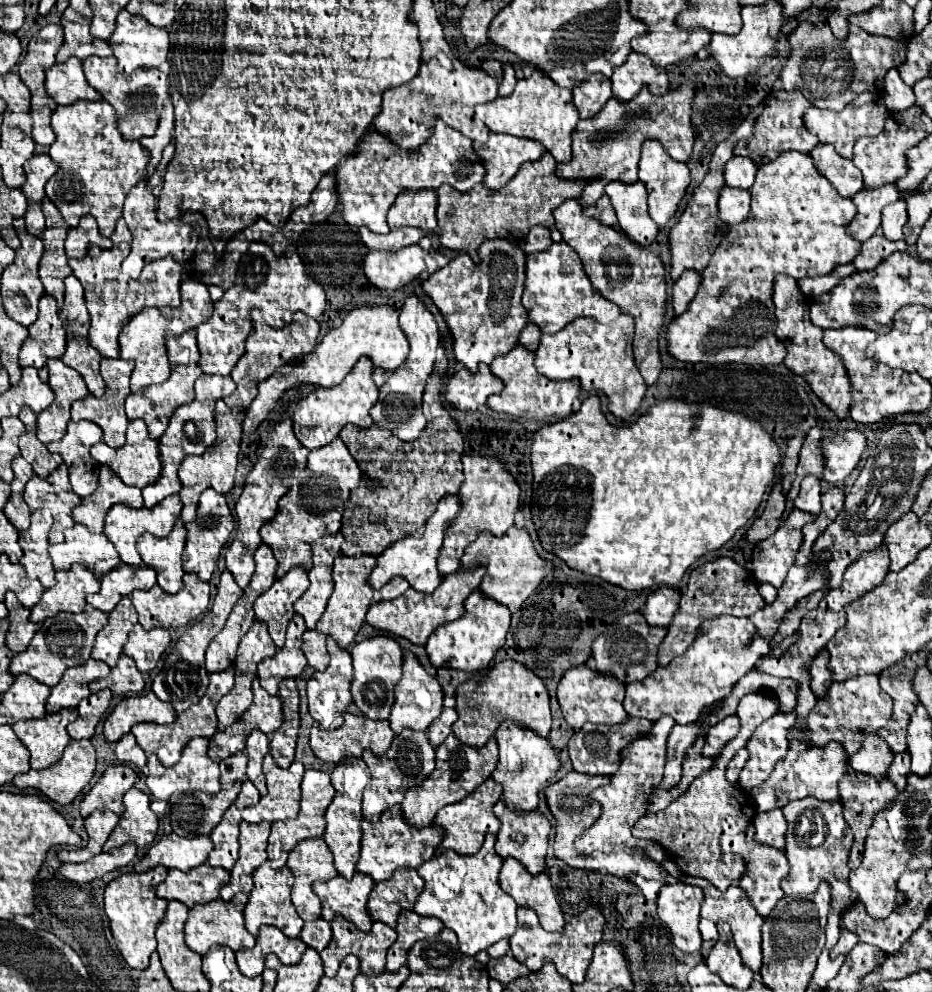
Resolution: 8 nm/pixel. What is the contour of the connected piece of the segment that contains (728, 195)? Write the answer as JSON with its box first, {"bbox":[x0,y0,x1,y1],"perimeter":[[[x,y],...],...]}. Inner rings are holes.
{"bbox":[718,187,752,225],"perimeter":[[[734,187],[722,189],[722,197],[718,201],[720,217],[728,225],[742,223],[750,215],[750,201],[752,197],[750,197],[750,191],[746,189],[734,189]]]}

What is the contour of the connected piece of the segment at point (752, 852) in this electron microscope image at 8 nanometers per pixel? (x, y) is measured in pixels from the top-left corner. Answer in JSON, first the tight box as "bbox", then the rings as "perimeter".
{"bbox":[722,825,790,917],"perimeter":[[[750,825],[750,829],[746,829],[746,831],[742,831],[742,833],[734,835],[734,837],[728,837],[728,839],[722,843],[722,849],[734,851],[734,853],[738,853],[738,855],[742,855],[742,857],[752,857],[752,859],[748,861],[750,869],[746,871],[746,877],[742,877],[740,887],[748,893],[750,903],[752,903],[752,907],[758,911],[758,915],[762,913],[762,917],[768,917],[768,913],[772,911],[772,907],[776,907],[776,903],[784,897],[782,889],[780,889],[780,881],[782,881],[782,879],[788,875],[788,871],[790,871],[790,865],[788,865],[786,855],[780,853],[778,849],[774,849],[774,847],[758,845],[758,843],[754,841],[754,827],[752,827],[752,825]]]}

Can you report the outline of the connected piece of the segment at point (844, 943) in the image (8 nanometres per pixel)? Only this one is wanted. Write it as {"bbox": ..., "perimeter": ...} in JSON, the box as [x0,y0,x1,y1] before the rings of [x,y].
{"bbox":[830,929,858,957],"perimeter":[[[840,929],[840,939],[836,943],[836,947],[830,949],[830,957],[838,957],[838,955],[846,955],[854,945],[858,943],[856,933],[850,933],[846,929]]]}

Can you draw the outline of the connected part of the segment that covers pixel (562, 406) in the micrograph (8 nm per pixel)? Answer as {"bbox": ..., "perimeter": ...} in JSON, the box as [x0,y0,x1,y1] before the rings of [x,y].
{"bbox":[488,345,580,419],"perimeter":[[[516,345],[512,351],[498,355],[490,369],[494,375],[498,375],[504,381],[504,391],[498,395],[492,395],[488,399],[488,407],[494,411],[502,411],[514,417],[526,417],[526,419],[564,419],[572,413],[574,399],[580,393],[580,381],[550,381],[542,377],[534,367],[534,351],[526,349],[524,345]]]}

